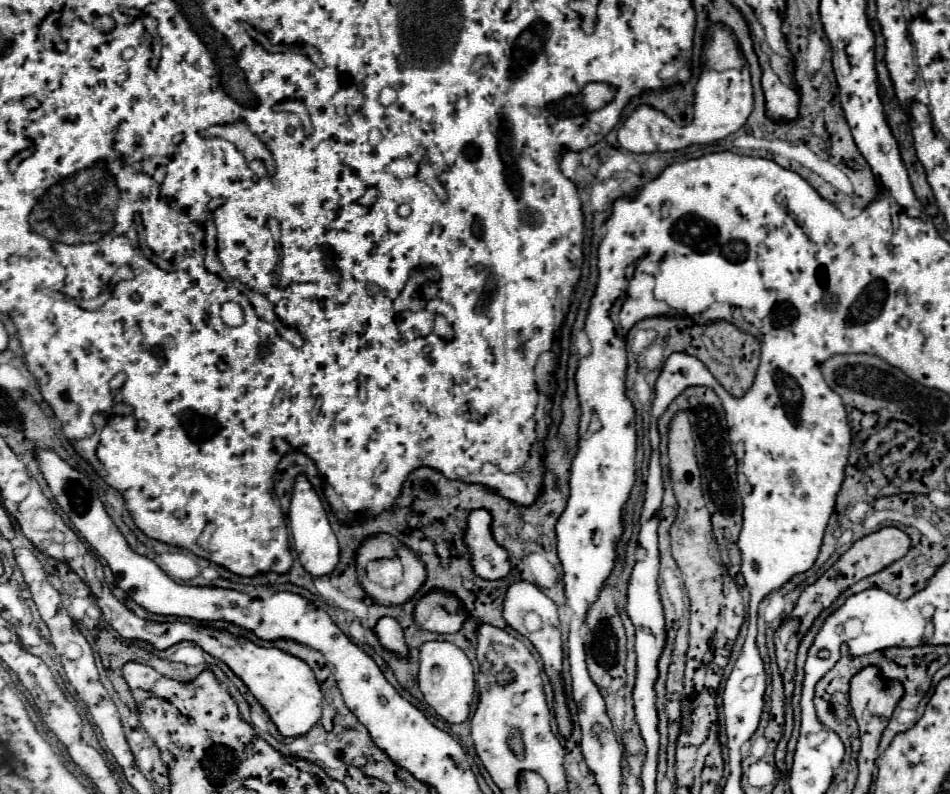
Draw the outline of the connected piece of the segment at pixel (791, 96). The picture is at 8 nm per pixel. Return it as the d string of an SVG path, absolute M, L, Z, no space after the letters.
M776 73L762 75L762 87L766 95L766 111L774 119L796 119L798 115L798 93L794 87L786 87Z

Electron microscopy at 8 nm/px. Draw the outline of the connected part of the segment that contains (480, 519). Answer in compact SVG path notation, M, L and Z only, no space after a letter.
M488 509L470 511L464 531L464 545L470 549L470 563L478 577L497 580L510 573L508 553L492 537L492 515Z

